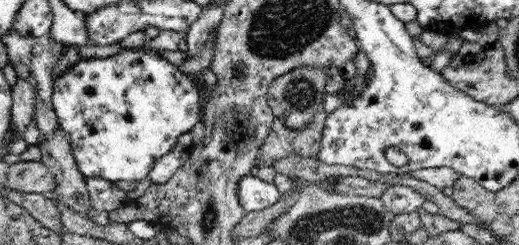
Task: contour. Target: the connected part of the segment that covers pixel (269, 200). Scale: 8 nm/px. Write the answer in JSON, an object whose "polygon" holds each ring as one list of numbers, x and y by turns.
{"polygon":[[251,174,239,183,239,202,246,212,259,211,272,206,283,198,278,188,270,182,264,182]]}

